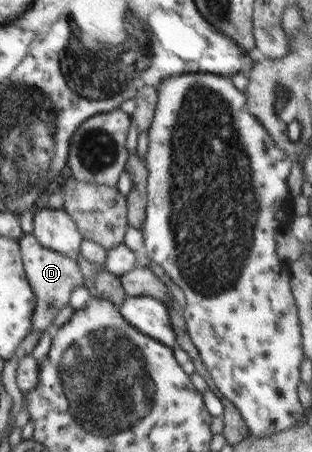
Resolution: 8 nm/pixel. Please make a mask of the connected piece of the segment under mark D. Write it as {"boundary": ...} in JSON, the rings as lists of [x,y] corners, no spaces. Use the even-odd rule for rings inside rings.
{"boundary":[[[24,233],[18,242],[27,279],[37,298],[31,327],[33,331],[42,333],[45,329],[52,329],[51,323],[55,319],[57,311],[63,309],[67,304],[69,305],[69,295],[73,288],[77,285],[84,286],[85,275],[77,260],[43,247],[32,233]]]}

